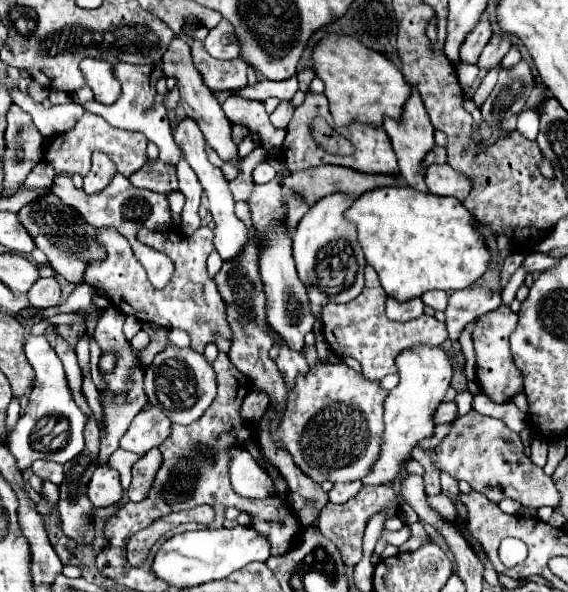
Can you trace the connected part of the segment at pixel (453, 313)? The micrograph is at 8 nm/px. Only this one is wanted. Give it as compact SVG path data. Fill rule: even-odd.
M465 288L453 292L449 296L449 304L445 308L445 324L447 324L448 339L442 344L451 354L460 348L459 337L463 328L473 320L479 318L495 308L501 306L499 292L481 290L481 288Z

